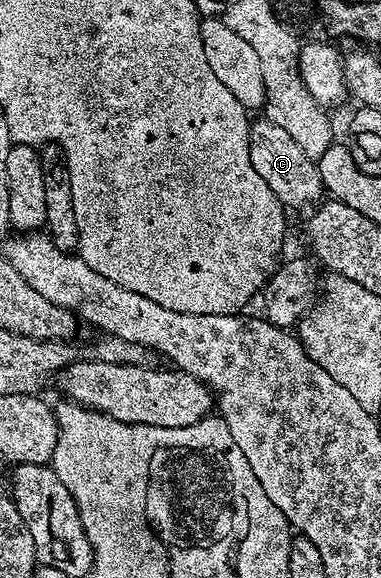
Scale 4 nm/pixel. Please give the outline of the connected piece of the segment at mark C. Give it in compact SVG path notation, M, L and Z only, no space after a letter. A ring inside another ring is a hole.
M259 117L259 120L251 123L249 161L256 173L265 180L265 185L273 189L273 193L283 203L284 208L310 208L324 198L325 188L319 176L316 160L310 159L297 146L297 141L293 141L293 137L285 133L285 129L273 125L273 121L265 117Z

